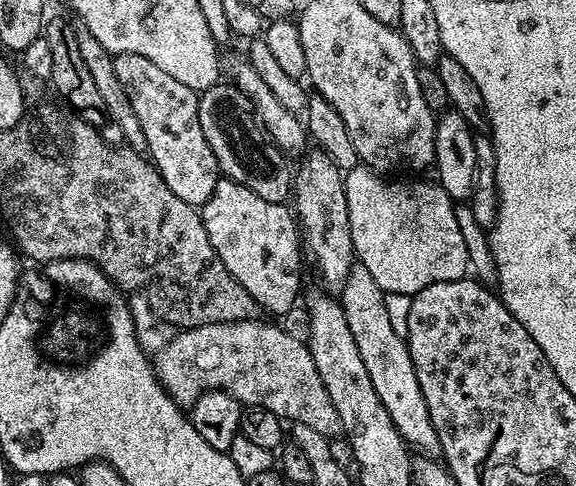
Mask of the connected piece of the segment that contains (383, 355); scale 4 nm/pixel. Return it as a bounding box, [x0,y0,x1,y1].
[340,263,442,459]

